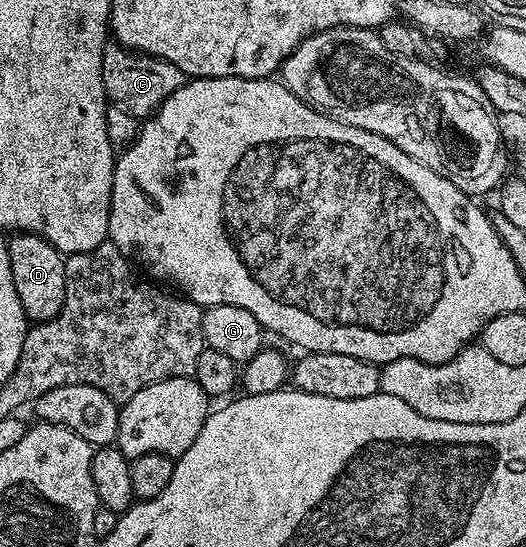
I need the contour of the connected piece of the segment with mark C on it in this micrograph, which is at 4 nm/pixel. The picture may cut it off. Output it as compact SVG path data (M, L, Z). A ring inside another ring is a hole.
M109 43L105 46L103 59L103 87L105 96L112 104L123 107L138 119L148 119L157 112L157 108L179 87L186 83L186 75L166 61L157 57L146 57L136 51L127 51L122 45Z

